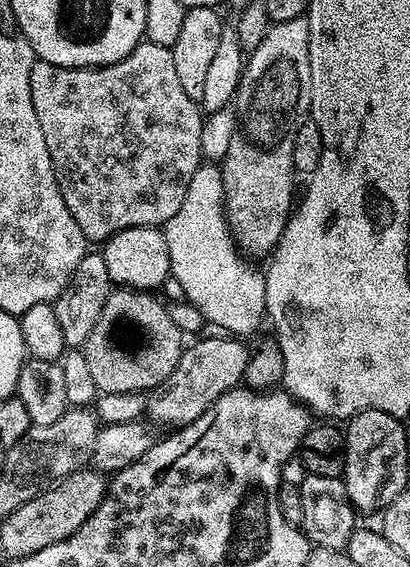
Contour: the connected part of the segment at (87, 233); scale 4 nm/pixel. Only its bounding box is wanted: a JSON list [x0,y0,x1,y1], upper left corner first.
[30,39,205,243]

